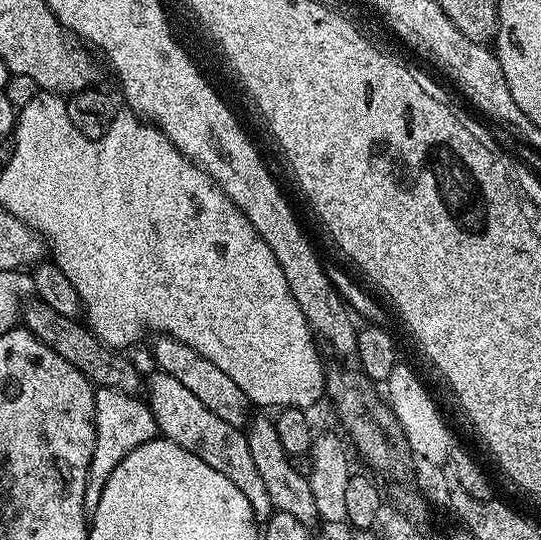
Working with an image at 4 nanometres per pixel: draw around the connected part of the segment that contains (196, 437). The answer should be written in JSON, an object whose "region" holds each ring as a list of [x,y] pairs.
{"region":[[[154,371],[145,382],[145,393],[149,411],[158,424],[159,434],[167,441],[184,447],[184,451],[192,451],[192,455],[204,459],[208,467],[216,467],[216,471],[220,471],[224,479],[232,479],[232,483],[236,483],[236,487],[244,491],[255,518],[259,522],[267,522],[275,508],[268,499],[268,491],[264,488],[264,479],[260,479],[260,471],[256,471],[256,463],[252,463],[252,451],[246,442],[245,432],[239,426],[224,423],[224,419],[212,415],[212,411],[208,411],[208,407],[204,407],[204,403],[200,403],[200,399],[196,399],[196,395],[188,391],[188,387],[184,387],[184,383],[172,379],[172,375],[167,373]]]}

